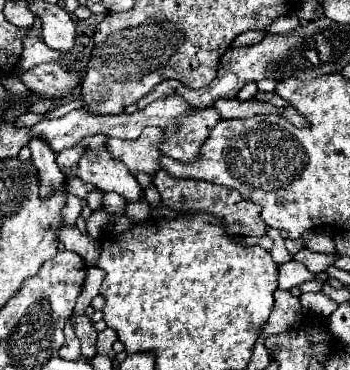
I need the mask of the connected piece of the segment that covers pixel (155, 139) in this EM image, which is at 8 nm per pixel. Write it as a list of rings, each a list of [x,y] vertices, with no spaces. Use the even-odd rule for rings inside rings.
[[[147,127],[139,139],[127,141],[127,139],[109,139],[109,153],[127,165],[131,173],[143,171],[153,175],[155,171],[161,169],[161,155],[163,151],[159,149],[161,143],[165,141],[165,133],[159,127]]]

